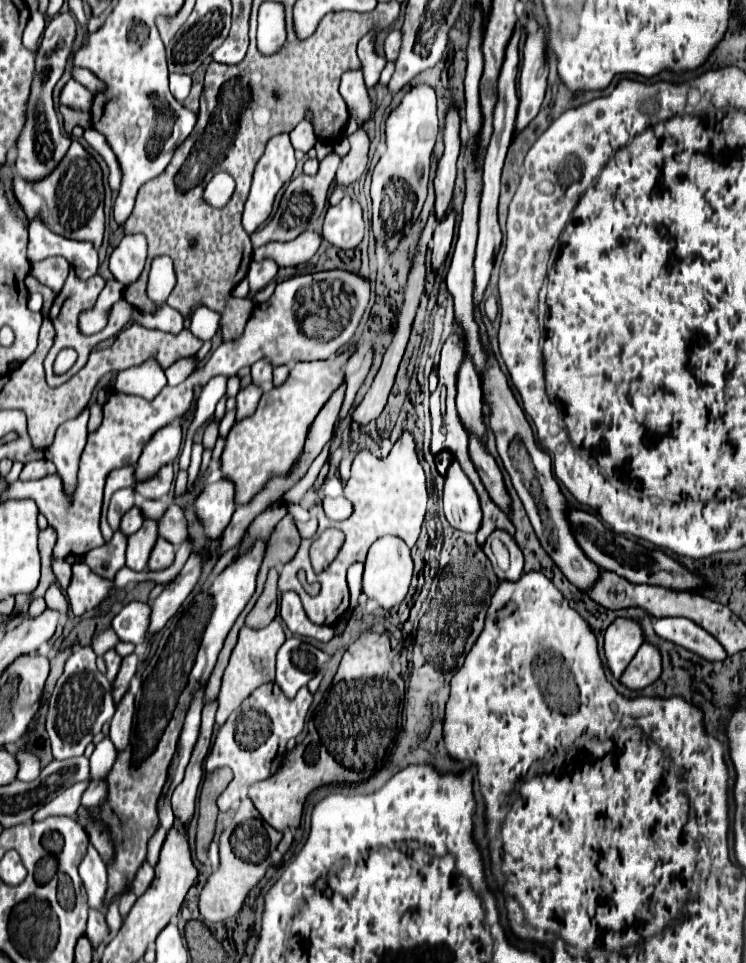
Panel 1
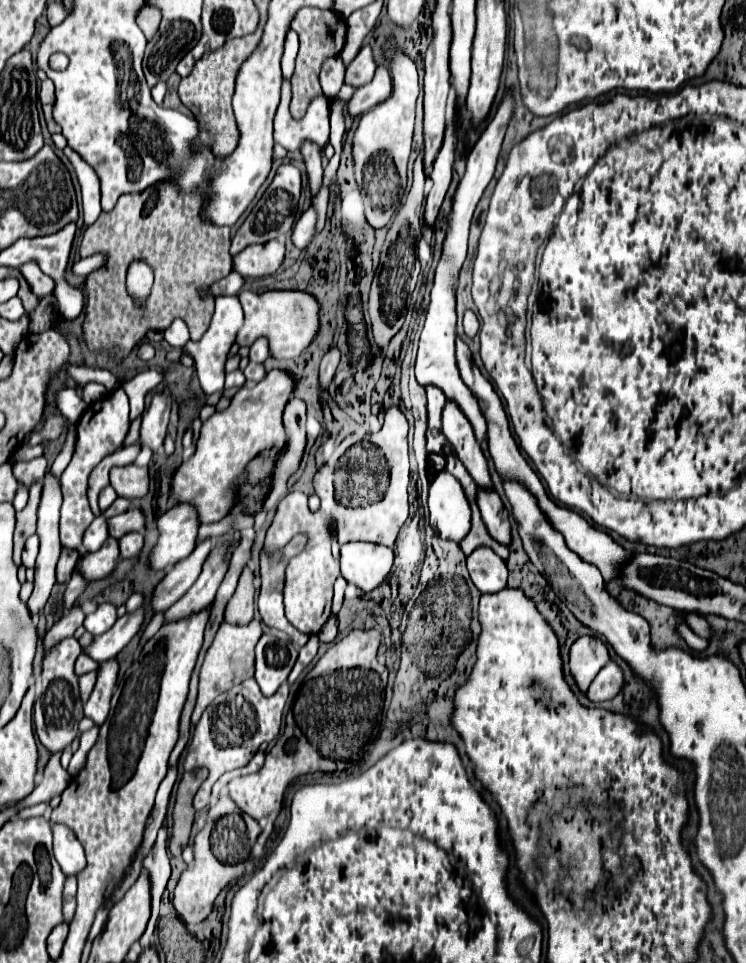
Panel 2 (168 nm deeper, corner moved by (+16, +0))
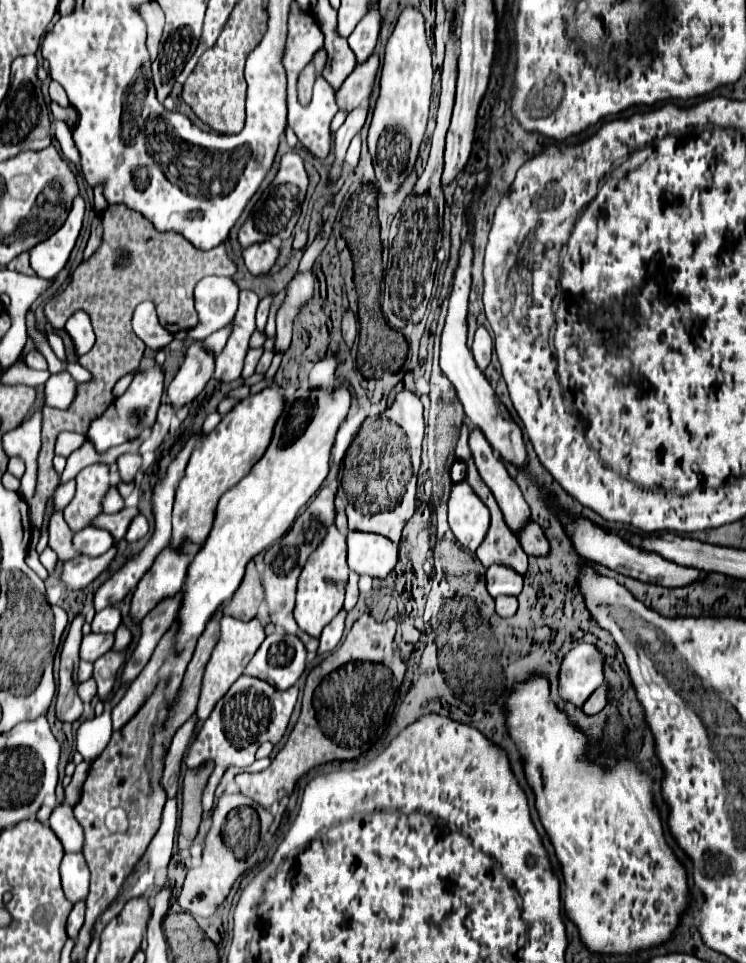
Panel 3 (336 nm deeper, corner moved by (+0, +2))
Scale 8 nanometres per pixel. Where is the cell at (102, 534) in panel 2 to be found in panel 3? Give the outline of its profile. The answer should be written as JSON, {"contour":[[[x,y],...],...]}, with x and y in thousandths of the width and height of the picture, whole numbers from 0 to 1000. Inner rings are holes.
{"contour":[[[115,546],[115,548],[105,550],[105,552],[99,552],[97,565],[107,575],[126,579],[126,577],[134,577],[134,575],[145,573],[150,569],[150,565],[153,565],[153,559],[145,552],[134,550],[134,548]]]}

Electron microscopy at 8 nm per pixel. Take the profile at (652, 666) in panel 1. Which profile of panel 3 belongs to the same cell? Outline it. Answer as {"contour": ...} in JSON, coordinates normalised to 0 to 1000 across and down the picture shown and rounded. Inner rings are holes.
{"contour":[[[810,710],[810,712],[804,712],[802,717],[796,717],[796,719],[794,719],[794,723],[788,725],[788,729],[783,729],[780,739],[783,739],[786,744],[802,741],[802,739],[812,733],[812,719],[815,719],[815,712],[812,712],[812,710]]]}

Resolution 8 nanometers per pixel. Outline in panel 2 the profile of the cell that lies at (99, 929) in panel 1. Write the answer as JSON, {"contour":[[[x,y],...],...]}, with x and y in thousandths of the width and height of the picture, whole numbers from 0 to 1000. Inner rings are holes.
{"contour":[[[88,912],[88,920],[86,920],[86,955],[91,955],[91,960],[99,953],[102,947],[102,912]]]}

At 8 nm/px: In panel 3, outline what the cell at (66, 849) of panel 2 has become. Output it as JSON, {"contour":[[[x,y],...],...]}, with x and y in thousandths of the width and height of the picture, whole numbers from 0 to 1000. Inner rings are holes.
{"contour":[[[88,835],[72,837],[64,854],[67,854],[70,864],[78,868],[78,872],[83,874],[88,885],[107,885],[110,883],[113,866],[107,862],[107,856],[102,854],[94,837],[88,837]]]}

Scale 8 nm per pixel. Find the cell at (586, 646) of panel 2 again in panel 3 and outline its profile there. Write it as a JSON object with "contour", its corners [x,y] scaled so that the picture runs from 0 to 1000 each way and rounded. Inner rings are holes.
{"contour":[[[775,669],[751,690],[748,717],[767,733],[780,733],[786,725],[810,708],[807,677],[794,669]]]}

